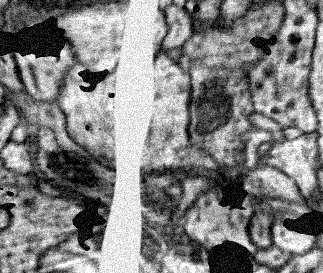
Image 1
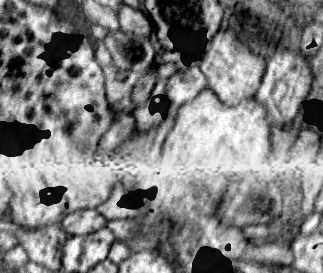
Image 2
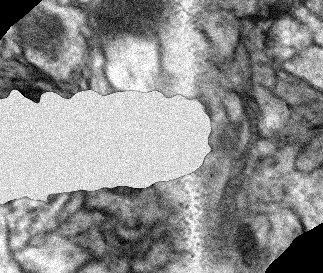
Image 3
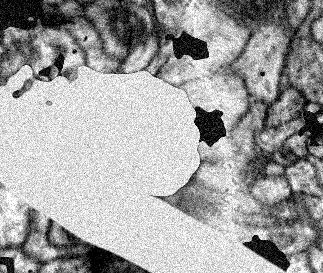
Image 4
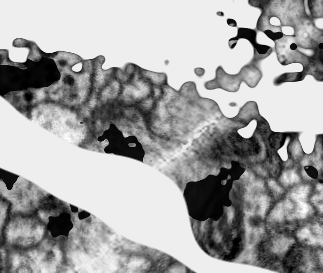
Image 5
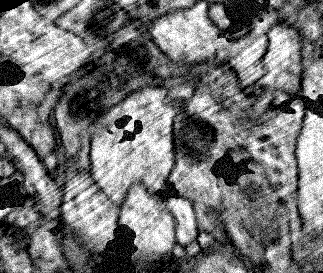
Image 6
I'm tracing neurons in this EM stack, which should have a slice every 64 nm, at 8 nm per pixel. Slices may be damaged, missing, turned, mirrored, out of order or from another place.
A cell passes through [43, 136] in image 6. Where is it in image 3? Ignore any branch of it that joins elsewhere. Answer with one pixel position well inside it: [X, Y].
[275, 114]

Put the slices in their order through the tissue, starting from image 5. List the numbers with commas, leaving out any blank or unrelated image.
5, 2, 4, 3, 1, 6

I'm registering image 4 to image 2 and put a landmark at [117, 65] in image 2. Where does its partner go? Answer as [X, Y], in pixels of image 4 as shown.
[110, 50]

